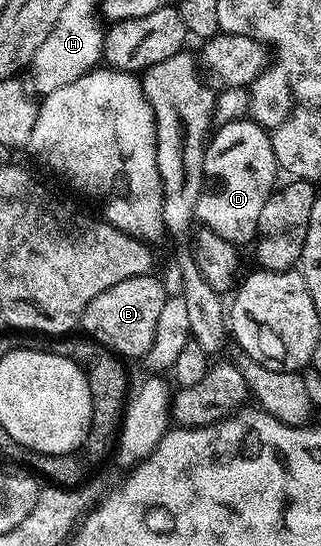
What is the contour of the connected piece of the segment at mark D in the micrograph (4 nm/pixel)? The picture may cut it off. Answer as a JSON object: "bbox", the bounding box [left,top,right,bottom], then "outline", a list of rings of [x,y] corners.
{"bbox":[196,118,278,246],"outline":[[[251,118],[221,123],[211,133],[208,146],[204,149],[204,175],[210,181],[210,190],[201,192],[198,198],[196,220],[203,227],[214,230],[218,238],[226,238],[226,242],[237,246],[251,245],[257,237],[256,227],[262,214],[262,206],[266,206],[266,198],[270,198],[278,184],[274,146],[270,146],[267,130]]]}

